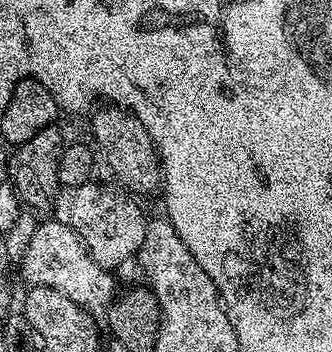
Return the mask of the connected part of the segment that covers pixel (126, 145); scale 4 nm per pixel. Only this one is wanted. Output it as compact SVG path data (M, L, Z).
M101 106L91 120L93 138L97 142L98 151L102 152L105 162L112 174L117 178L116 183L126 191L139 194L157 193L163 184L161 162L157 149L153 145L146 127L126 108L116 106Z

